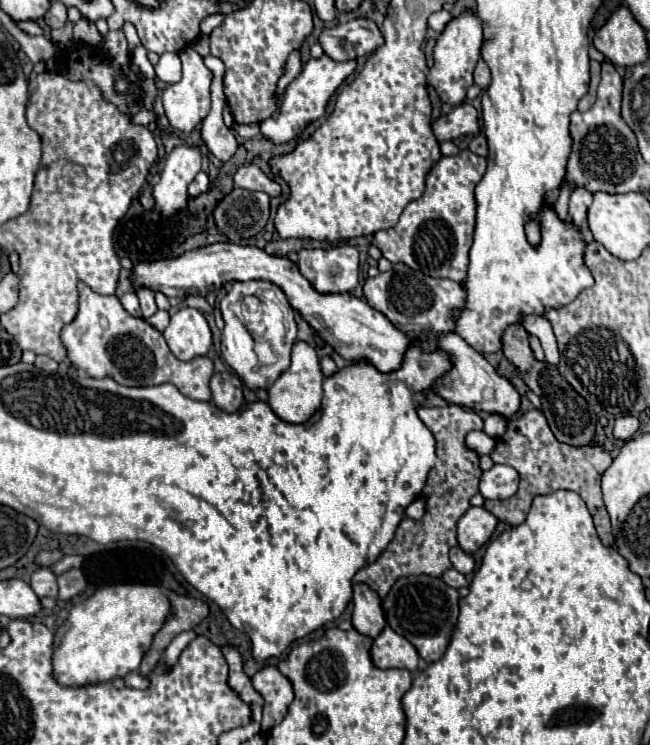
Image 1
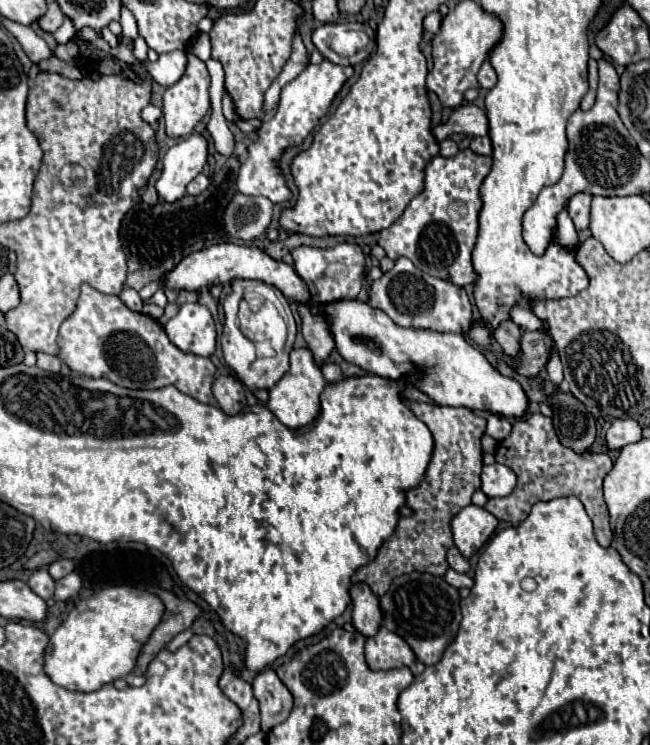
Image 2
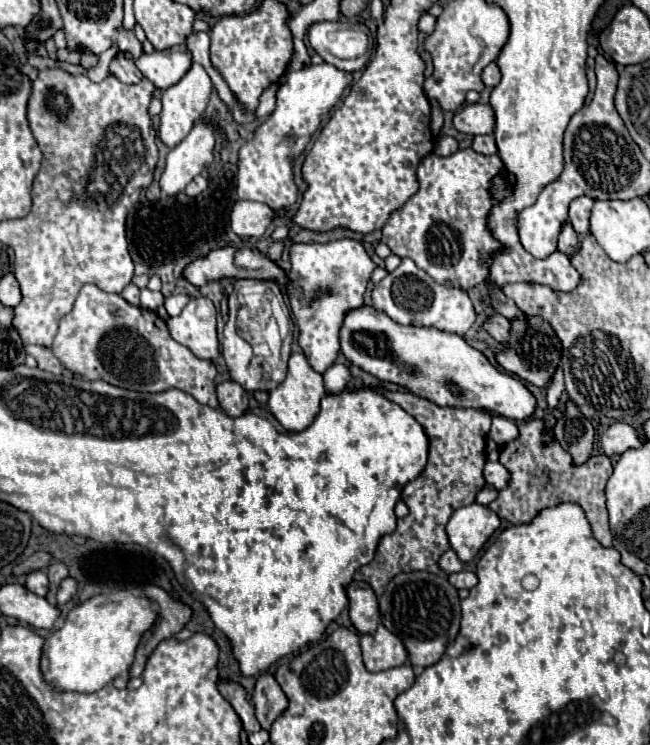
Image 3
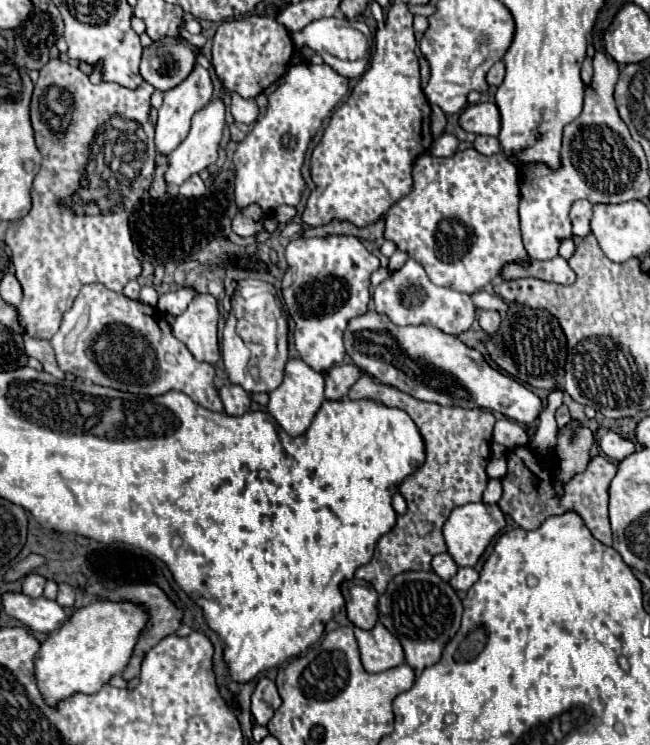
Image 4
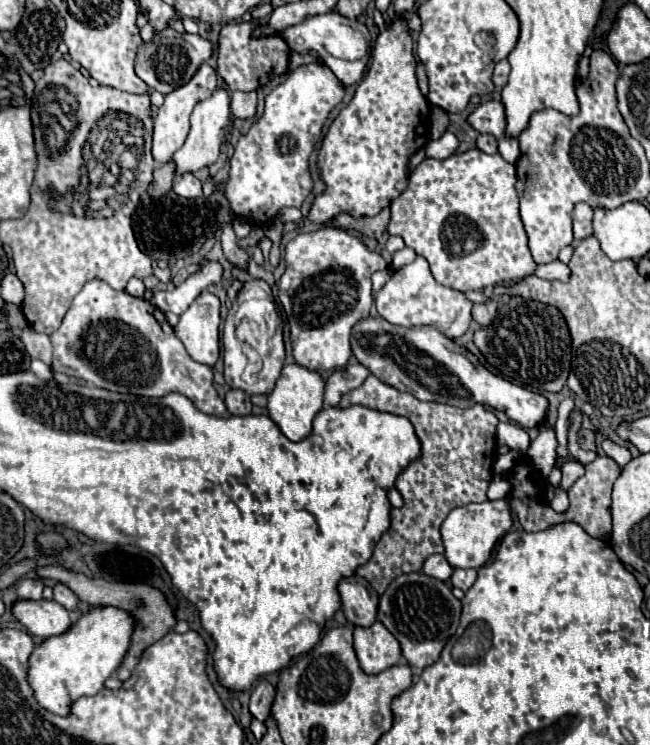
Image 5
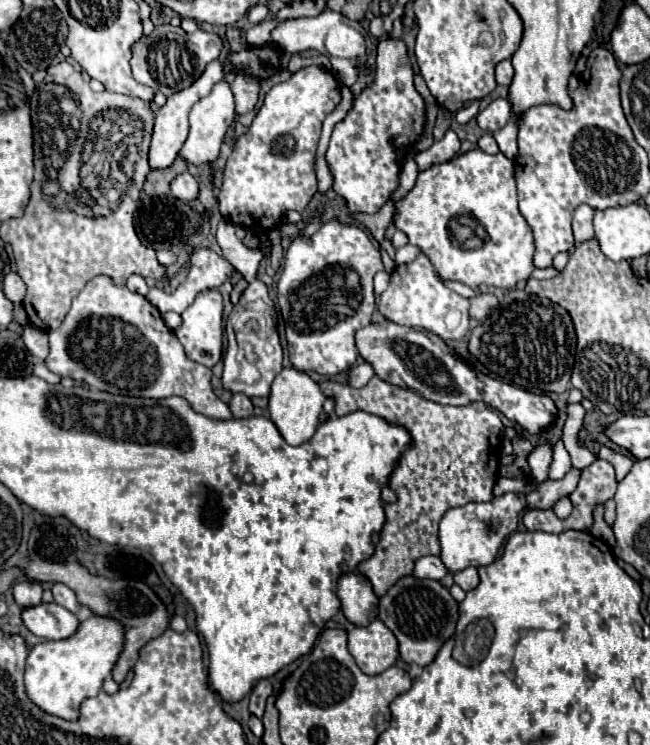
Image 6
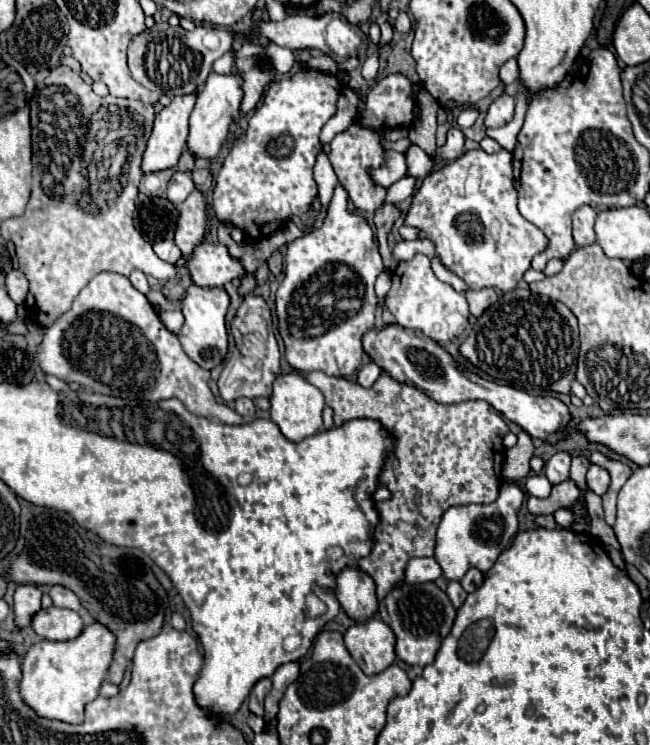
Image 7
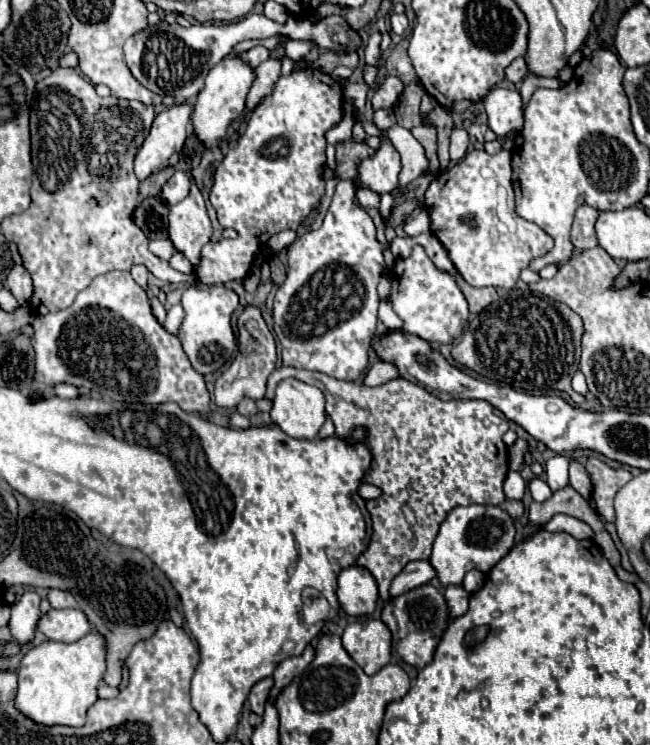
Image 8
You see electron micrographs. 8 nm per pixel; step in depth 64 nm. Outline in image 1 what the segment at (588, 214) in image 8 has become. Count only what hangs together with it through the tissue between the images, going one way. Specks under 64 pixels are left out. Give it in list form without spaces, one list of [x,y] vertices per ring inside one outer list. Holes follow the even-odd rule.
[[[574,188],[570,196],[570,216],[574,224],[580,228],[582,222],[586,222],[586,210],[592,204],[592,194],[586,188]]]

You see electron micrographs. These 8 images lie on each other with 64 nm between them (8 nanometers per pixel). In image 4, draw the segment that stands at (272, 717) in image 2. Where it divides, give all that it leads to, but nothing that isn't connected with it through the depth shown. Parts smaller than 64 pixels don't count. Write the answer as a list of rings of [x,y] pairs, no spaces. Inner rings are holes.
[[[262,676],[256,684],[256,690],[252,694],[252,716],[260,726],[268,726],[270,718],[274,716],[274,712],[282,706],[282,698],[278,694],[276,684]]]

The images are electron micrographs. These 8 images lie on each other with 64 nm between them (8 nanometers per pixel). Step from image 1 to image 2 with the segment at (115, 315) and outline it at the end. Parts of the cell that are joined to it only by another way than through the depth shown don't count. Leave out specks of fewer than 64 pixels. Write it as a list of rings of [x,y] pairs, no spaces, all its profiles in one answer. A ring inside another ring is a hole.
[[[82,284],[82,292],[78,298],[78,306],[72,316],[68,316],[58,334],[58,346],[60,346],[60,358],[74,370],[82,372],[90,378],[108,378],[110,382],[124,386],[124,388],[162,388],[162,386],[176,386],[182,394],[196,398],[198,402],[208,404],[212,400],[212,380],[216,366],[212,364],[210,358],[196,356],[196,354],[186,354],[176,350],[172,342],[168,340],[164,328],[154,322],[150,316],[138,314],[128,310],[118,296],[108,296],[102,294],[88,284]]]

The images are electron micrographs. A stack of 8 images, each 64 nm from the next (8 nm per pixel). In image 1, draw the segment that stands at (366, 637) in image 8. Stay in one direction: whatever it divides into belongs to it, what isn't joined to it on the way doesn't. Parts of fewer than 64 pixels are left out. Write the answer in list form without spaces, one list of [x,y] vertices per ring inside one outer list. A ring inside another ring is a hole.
[[[390,626],[382,630],[382,634],[374,640],[372,646],[372,662],[378,668],[404,668],[418,670],[418,652],[416,648],[400,634],[396,634]]]

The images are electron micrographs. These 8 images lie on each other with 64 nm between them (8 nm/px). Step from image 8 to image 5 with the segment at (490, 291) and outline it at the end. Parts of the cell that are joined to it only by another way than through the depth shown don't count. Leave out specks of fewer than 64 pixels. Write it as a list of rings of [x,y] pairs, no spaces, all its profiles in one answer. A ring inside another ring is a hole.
[[[490,300],[488,304],[474,304],[474,308],[472,308],[472,318],[474,318],[480,326],[484,326],[484,328],[492,326],[492,322],[496,320],[496,302]]]

